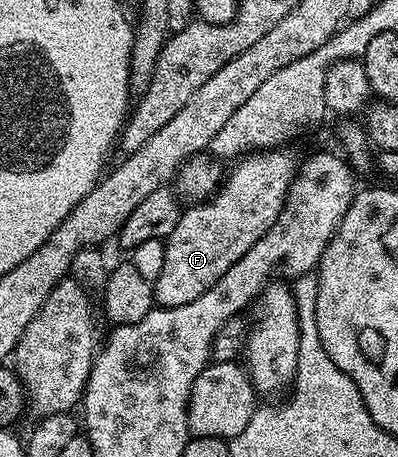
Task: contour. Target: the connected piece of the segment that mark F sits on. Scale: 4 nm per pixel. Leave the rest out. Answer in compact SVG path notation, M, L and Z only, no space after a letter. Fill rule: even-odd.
M288 149L257 150L251 157L244 157L232 172L223 176L218 190L211 197L185 206L174 231L164 240L166 261L162 264L162 273L158 273L154 284L154 299L161 307L190 305L206 293L241 257L266 234L270 225L278 221L292 179L296 175L298 159Z

